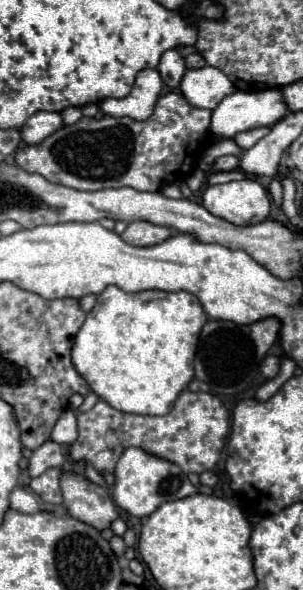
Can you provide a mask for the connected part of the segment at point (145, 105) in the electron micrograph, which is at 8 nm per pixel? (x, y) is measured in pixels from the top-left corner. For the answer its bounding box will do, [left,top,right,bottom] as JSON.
[99,69,163,121]

